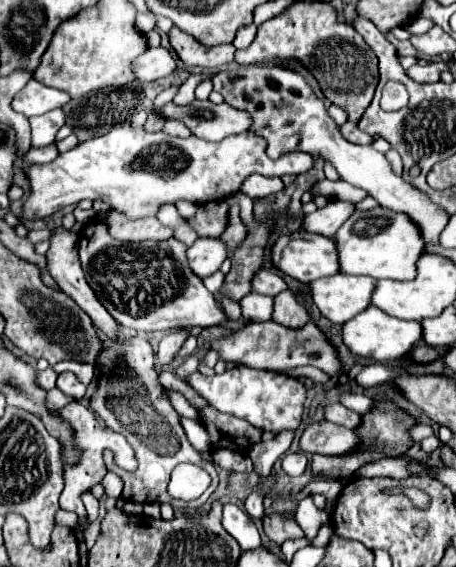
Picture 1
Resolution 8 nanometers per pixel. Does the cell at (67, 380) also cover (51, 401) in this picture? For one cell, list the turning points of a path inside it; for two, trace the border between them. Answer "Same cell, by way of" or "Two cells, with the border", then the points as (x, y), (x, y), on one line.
Two cells, with the border (56, 386), (58, 386), (58, 389), (60, 389), (60, 391), (63, 391), (67, 396), (73, 397), (74, 399)

